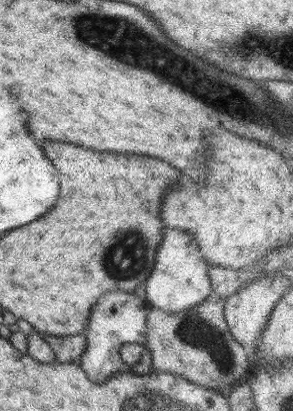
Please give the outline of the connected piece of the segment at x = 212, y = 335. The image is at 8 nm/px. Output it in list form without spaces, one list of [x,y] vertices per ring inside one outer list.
[[[212,293],[206,300],[196,306],[191,306],[190,311],[167,313],[156,307],[151,307],[147,314],[147,349],[151,352],[151,361],[156,372],[170,373],[184,377],[186,380],[201,387],[221,391],[232,386],[238,380],[248,378],[248,370],[252,370],[248,349],[244,348],[229,331],[224,318],[223,308],[225,299]]]

